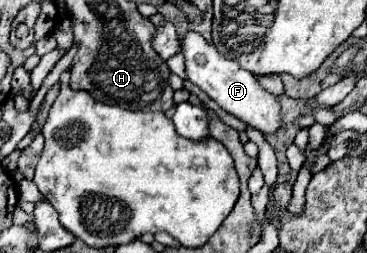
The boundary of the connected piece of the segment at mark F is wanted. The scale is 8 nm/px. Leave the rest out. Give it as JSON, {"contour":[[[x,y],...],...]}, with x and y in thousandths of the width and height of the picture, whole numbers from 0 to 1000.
{"contour":[[[507,126],[496,158],[496,213],[507,229],[507,292],[523,332],[534,332],[545,356],[567,372],[605,435],[643,458],[665,490],[708,514],[719,538],[752,530],[752,514],[768,498],[768,443],[763,403],[752,379],[725,364],[692,292],[654,269],[643,237],[610,229],[578,166],[561,166],[540,126]]]}

